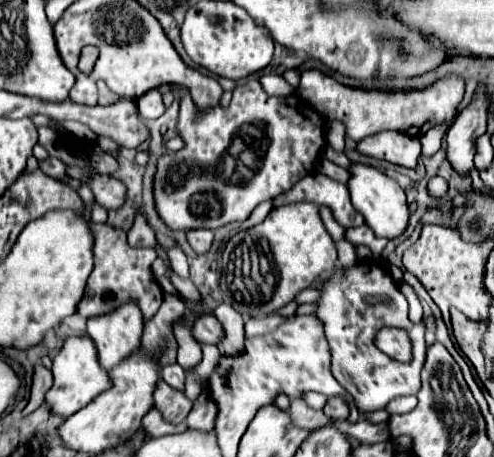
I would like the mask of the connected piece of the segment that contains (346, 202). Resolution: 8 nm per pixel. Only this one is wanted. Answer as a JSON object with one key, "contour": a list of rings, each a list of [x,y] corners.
{"contour":[[[315,172],[305,176],[301,182],[297,182],[293,186],[293,192],[285,192],[281,196],[275,198],[273,206],[283,206],[283,204],[291,204],[291,202],[313,202],[313,204],[325,204],[333,210],[335,220],[343,226],[343,228],[353,228],[353,226],[361,226],[363,224],[363,216],[353,208],[351,198],[349,198],[349,190],[345,184]]]}

